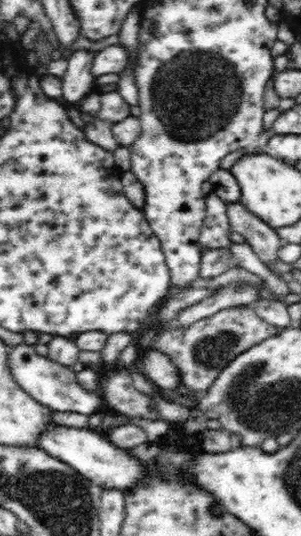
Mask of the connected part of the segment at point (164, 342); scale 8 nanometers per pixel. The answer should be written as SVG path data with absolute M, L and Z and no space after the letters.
M234 306L218 310L216 314L196 321L194 326L166 331L156 337L152 349L161 351L173 362L179 372L180 383L186 389L202 394L238 354L281 331L282 329L264 321L252 306Z

